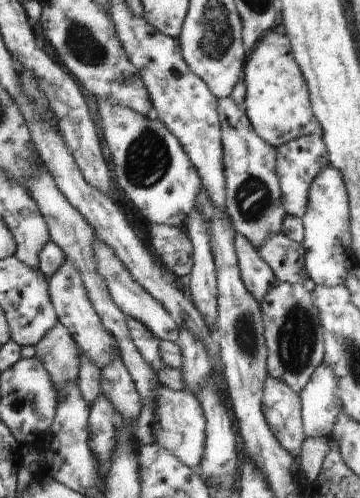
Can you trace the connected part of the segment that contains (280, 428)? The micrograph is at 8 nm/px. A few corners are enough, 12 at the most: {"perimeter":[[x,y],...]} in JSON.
{"perimeter":[[267,375],[262,411],[278,443],[299,461],[301,401]]}

